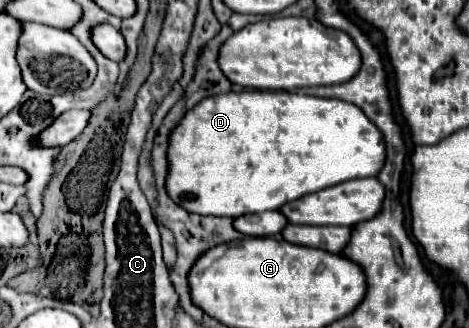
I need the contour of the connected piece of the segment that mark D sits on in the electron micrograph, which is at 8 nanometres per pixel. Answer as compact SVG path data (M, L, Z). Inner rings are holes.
M261 90L227 92L227 94L203 98L197 106L193 106L191 110L185 112L185 116L179 120L179 124L173 128L173 132L169 136L167 162L169 162L169 178L165 178L165 190L173 202L181 204L181 208L185 208L193 214L237 218L243 214L279 210L285 202L297 200L303 194L311 194L311 192L323 190L327 186L335 186L339 182L345 182L345 180L377 176L377 172L381 170L381 166L385 162L385 144L383 144L383 136L377 130L377 126L373 126L373 122L369 122L369 118L365 118L365 114L361 114L361 110L357 106L351 106L349 102L339 102L333 98L315 98L315 96L297 94L297 92L261 92Z

